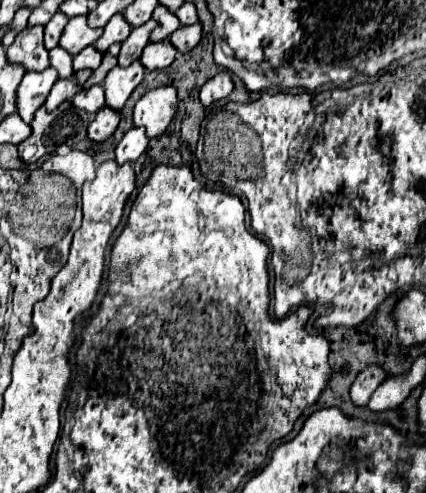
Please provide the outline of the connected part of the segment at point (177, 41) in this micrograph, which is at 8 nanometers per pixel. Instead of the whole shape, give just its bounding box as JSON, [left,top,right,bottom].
[170,23,202,53]

